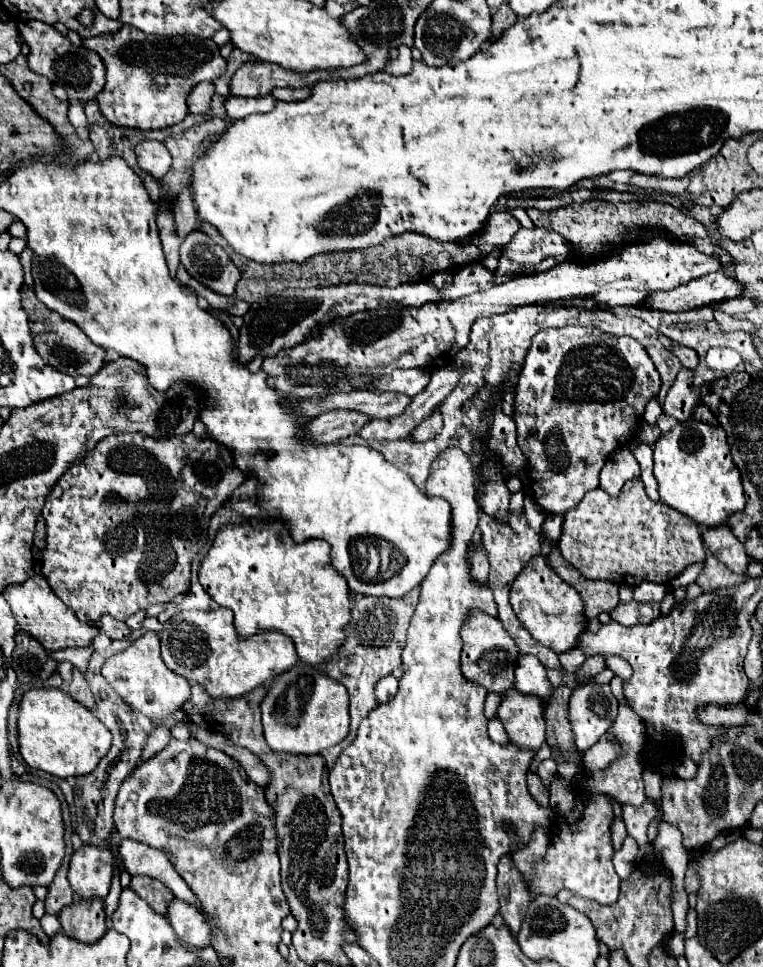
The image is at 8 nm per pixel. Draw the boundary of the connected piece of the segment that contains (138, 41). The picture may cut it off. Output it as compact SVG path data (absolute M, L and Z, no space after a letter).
M132 26L118 32L92 36L82 46L94 50L106 66L106 84L96 96L106 120L128 128L170 128L180 124L186 114L186 98L198 82L214 82L226 72L226 60L212 40L186 36L154 36Z

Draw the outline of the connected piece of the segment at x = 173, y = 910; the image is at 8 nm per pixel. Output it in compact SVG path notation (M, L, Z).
M174 898L168 904L166 918L168 918L170 926L174 928L176 936L182 942L186 942L188 946L202 948L202 946L208 946L210 944L212 932L206 926L204 916L200 914L200 910L194 904L188 904L188 902L182 902L182 900Z

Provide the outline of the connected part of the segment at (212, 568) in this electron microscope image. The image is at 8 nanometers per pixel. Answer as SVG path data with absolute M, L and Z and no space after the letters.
M264 520L264 522L256 524L256 526L252 526L252 524L228 524L228 526L222 526L216 532L214 544L210 546L208 554L200 562L198 578L200 578L202 588L210 594L210 598L214 602L218 602L220 606L226 606L226 608L230 608L234 612L234 626L236 626L236 630L238 630L240 636L252 636L252 634L256 634L256 628L260 628L260 630L280 630L282 634L286 634L286 636L290 636L294 640L296 652L298 652L300 660L314 666L314 664L326 662L328 656L332 656L332 652L336 652L336 648L340 648L340 644L344 642L342 628L350 620L350 590L348 590L346 580L330 566L330 558L328 558L330 548L328 548L328 542L324 542L324 540L306 540L304 544L296 544L292 540L292 536L288 534L288 528L284 528L284 526L286 524L280 522L280 520Z

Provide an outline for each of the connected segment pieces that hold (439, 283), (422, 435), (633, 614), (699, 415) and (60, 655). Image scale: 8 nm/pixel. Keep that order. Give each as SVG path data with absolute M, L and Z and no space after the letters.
M436 272L436 274L432 274L428 280L430 280L438 290L442 290L442 288L448 288L448 286L452 284L452 272Z
M432 412L426 420L422 420L420 426L416 426L412 430L412 436L408 436L412 442L426 442L432 440L442 428L442 420L440 420L440 412Z
M634 600L630 601L629 603L623 604L619 603L612 612L610 612L610 616L614 618L614 620L618 620L621 624L625 626L632 626L634 624L638 624L638 622L642 622L642 617L647 617L651 619L653 622L656 618L661 615L661 609L658 612L653 610L652 616L642 616L642 612L640 612L640 604L651 604L656 602L649 602L649 603L638 603Z
M696 404L694 418L696 418L696 420L702 420L702 422L708 422L708 424L714 424L714 426L718 426L716 418L712 416L712 412L710 412L710 410L708 410L704 404Z
M92 646L88 648L68 648L68 650L60 650L60 652L52 652L52 658L56 658L58 662L72 662L80 672L86 672L88 666L88 658L92 656Z

